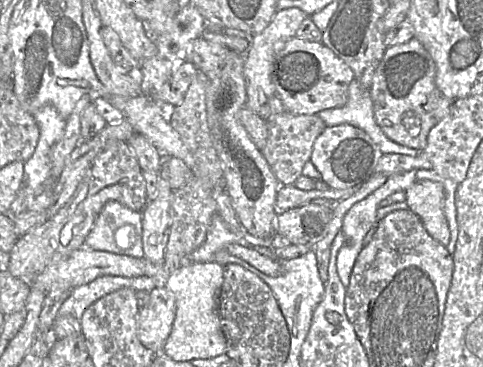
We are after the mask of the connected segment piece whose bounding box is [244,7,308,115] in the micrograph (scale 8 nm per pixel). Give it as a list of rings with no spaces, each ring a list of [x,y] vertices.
[[[297,7],[277,10],[269,25],[252,37],[250,47],[245,53],[244,75],[246,81],[246,106],[259,115],[259,111],[275,94],[275,86],[271,80],[272,66],[279,46],[296,35],[303,20],[308,15]]]

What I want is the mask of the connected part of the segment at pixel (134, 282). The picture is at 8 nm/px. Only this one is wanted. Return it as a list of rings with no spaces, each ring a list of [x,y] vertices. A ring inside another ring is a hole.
[[[100,276],[72,289],[69,297],[59,308],[57,316],[71,315],[80,320],[88,307],[112,292],[122,288],[150,292],[155,287],[164,284],[164,281],[165,277]]]

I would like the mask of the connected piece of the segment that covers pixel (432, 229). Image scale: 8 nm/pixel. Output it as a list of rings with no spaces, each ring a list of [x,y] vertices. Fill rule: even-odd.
[[[431,180],[416,181],[405,190],[405,202],[408,209],[420,218],[428,234],[446,247],[450,231],[444,213],[443,185]]]

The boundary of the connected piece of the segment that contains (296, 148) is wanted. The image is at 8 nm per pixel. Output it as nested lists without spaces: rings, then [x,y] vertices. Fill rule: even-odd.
[[[284,112],[271,115],[265,120],[268,128],[268,137],[261,152],[280,185],[294,185],[302,175],[305,163],[310,161],[316,138],[327,125],[317,114],[297,115]]]

